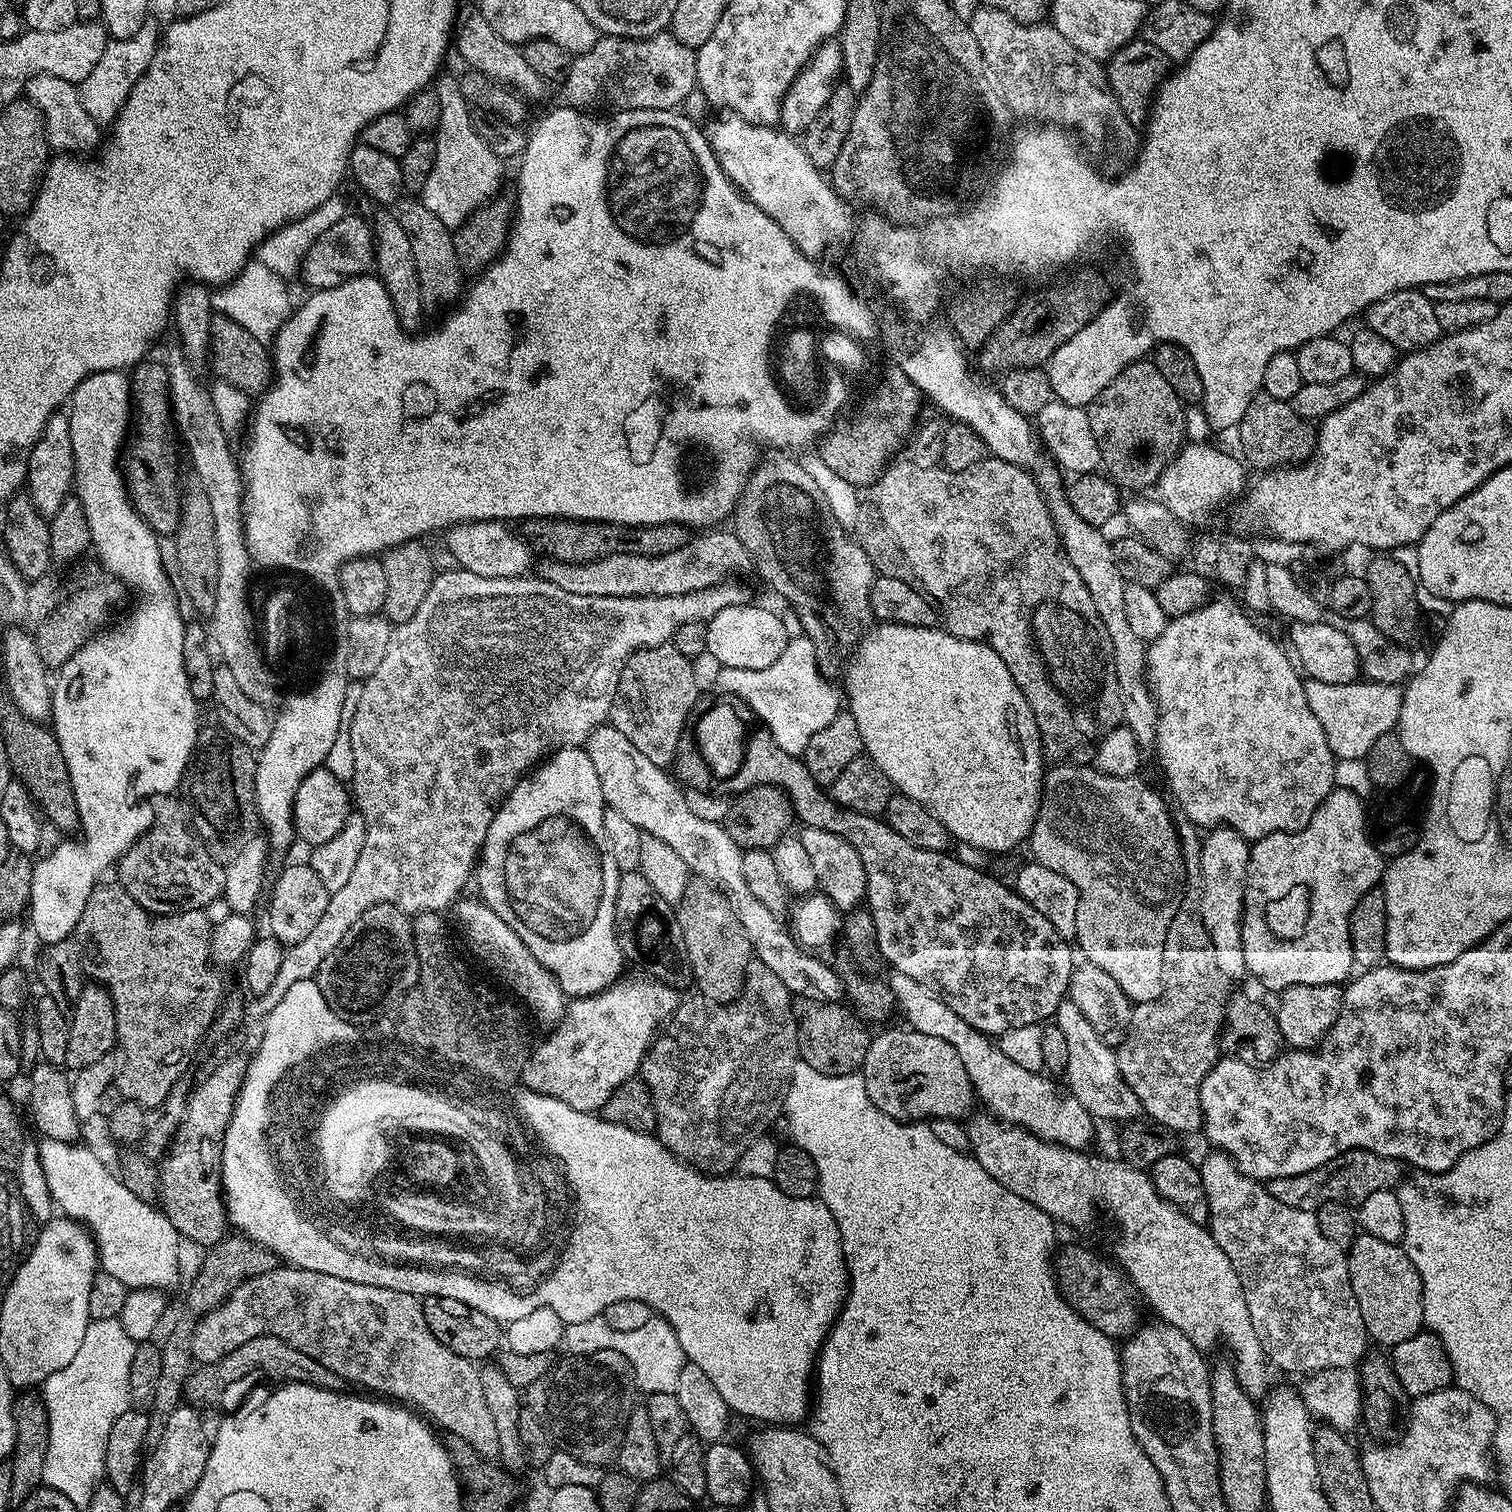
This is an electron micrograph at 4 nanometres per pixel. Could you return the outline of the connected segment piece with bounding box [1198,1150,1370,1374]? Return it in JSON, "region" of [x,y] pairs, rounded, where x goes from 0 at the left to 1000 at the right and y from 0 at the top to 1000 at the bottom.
{"region":[[[804,761],[800,761],[800,763],[800,765],[796,768],[793,768],[792,770],[795,784],[798,787],[798,795],[799,796],[798,812],[801,814],[803,821],[806,821],[806,824],[808,824],[811,832],[813,832],[816,840],[819,840],[819,845],[821,848],[821,853],[824,856],[824,864],[827,866],[827,874],[829,874],[829,880],[835,888],[837,897],[843,904],[845,902],[849,907],[867,909],[874,906],[880,906],[880,905],[897,905],[905,894],[906,886],[903,877],[901,876],[901,870],[899,869],[896,853],[894,852],[892,832],[890,826],[882,824],[882,821],[880,821],[880,819],[875,817],[870,802],[864,802],[860,799],[851,798],[849,795],[845,795],[845,792],[843,792],[843,790],[840,790],[834,781],[821,776],[820,773],[815,770],[814,765],[810,765]]]}

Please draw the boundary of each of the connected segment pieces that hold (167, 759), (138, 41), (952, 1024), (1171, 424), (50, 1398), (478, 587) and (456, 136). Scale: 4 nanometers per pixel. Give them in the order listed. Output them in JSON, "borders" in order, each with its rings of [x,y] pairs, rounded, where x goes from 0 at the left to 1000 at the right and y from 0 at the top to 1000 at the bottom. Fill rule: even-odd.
{"borders":[[[[70,245],[69,246],[63,246],[57,249],[48,259],[47,263],[44,268],[45,278],[46,279],[46,295],[49,295],[49,308],[50,309],[50,317],[49,318],[49,328],[53,331],[54,336],[57,339],[57,345],[59,346],[59,356],[60,362],[66,367],[66,373],[69,376],[69,378],[72,382],[76,382],[81,386],[83,386],[85,390],[93,395],[90,398],[90,403],[83,409],[80,413],[72,415],[71,417],[63,419],[58,423],[54,428],[51,429],[50,433],[38,442],[38,448],[36,448],[34,452],[34,475],[33,481],[37,485],[37,490],[40,494],[41,501],[44,501],[44,509],[46,509],[46,520],[49,522],[49,530],[52,536],[53,542],[52,552],[56,552],[56,559],[50,554],[42,554],[40,559],[35,562],[32,566],[29,566],[27,569],[24,568],[21,573],[21,583],[20,583],[20,606],[21,606],[21,616],[26,621],[27,625],[35,624],[46,621],[50,617],[52,612],[52,607],[54,607],[54,602],[57,599],[57,594],[63,589],[64,585],[67,584],[69,576],[73,575],[75,572],[79,570],[86,562],[87,559],[98,550],[101,545],[102,539],[100,534],[95,534],[95,529],[100,530],[101,528],[108,528],[112,525],[116,524],[120,521],[122,515],[122,511],[124,509],[124,505],[127,503],[127,499],[130,496],[130,488],[134,483],[132,479],[133,466],[130,464],[126,458],[126,452],[124,451],[123,443],[121,442],[120,435],[120,423],[122,415],[123,413],[122,409],[119,408],[119,399],[116,397],[116,392],[114,390],[114,384],[111,382],[111,378],[108,376],[108,365],[106,363],[107,359],[106,355],[103,353],[91,337],[87,333],[87,330],[85,326],[85,321],[83,319],[83,313],[81,312],[81,300],[83,296],[83,292],[86,288],[86,281],[88,280],[88,261],[85,249],[81,245],[76,246]]],[[[101,15],[95,16],[94,20],[91,20],[91,22],[83,26],[72,26],[62,46],[60,46],[58,51],[53,54],[52,58],[54,70],[64,82],[71,83],[76,80],[77,75],[82,72],[83,65],[97,49],[104,31],[104,19],[103,21],[102,16]]],[[[588,642],[586,650],[590,655],[590,661],[592,666],[598,671],[600,679],[604,683],[610,684],[618,684],[618,687],[623,687],[634,694],[634,700],[636,700],[636,705],[639,705],[639,710],[642,713],[645,724],[647,726],[651,733],[660,741],[665,743],[673,743],[675,746],[683,749],[687,753],[693,754],[696,757],[701,757],[703,759],[711,761],[719,760],[722,751],[726,745],[726,741],[710,726],[706,719],[698,717],[692,711],[688,709],[682,709],[673,702],[668,702],[665,697],[650,683],[644,681],[626,663],[623,663],[612,652],[604,649],[596,643]]],[[[755,237],[745,241],[731,258],[719,268],[721,284],[726,292],[729,312],[741,323],[759,323],[764,321],[771,307],[784,293],[784,268],[776,261],[761,237]]],[[[79,872],[75,873],[62,873],[57,880],[57,884],[52,891],[52,896],[41,906],[38,906],[37,909],[33,909],[28,915],[28,925],[29,931],[32,934],[32,958],[30,959],[30,970],[29,970],[28,981],[31,983],[35,984],[38,988],[42,988],[46,993],[58,996],[60,991],[63,988],[65,982],[69,978],[69,976],[69,962],[70,962],[70,954],[73,951],[73,943],[75,943],[75,940],[78,940],[78,938],[81,938],[82,934],[85,933],[85,928],[85,917],[86,917],[86,901],[89,899],[89,893],[91,887],[86,885],[86,882],[83,882],[83,880],[81,880]]],[[[306,377],[301,378],[302,378],[294,378],[292,381],[291,379],[286,380],[284,390],[282,393],[282,396],[279,396],[279,401],[276,401],[276,403],[274,405],[274,409],[271,409],[269,411],[266,411],[260,415],[259,419],[258,419],[258,427],[255,427],[255,433],[253,435],[253,438],[250,440],[250,443],[247,443],[246,448],[239,452],[239,462],[237,462],[237,470],[234,470],[234,475],[231,478],[231,496],[234,496],[234,512],[231,517],[231,526],[234,530],[235,536],[237,537],[238,540],[241,542],[242,545],[242,560],[239,560],[239,565],[237,565],[237,570],[234,572],[234,576],[233,576],[232,580],[229,583],[229,586],[226,586],[226,589],[224,589],[218,592],[216,604],[213,604],[213,608],[210,609],[210,612],[208,612],[207,616],[205,617],[203,620],[200,620],[200,623],[188,626],[187,639],[184,642],[184,645],[181,646],[181,652],[179,652],[179,655],[176,655],[173,658],[169,659],[169,661],[166,662],[167,664],[165,665],[164,669],[167,672],[170,672],[170,673],[177,672],[179,668],[181,668],[181,665],[184,665],[184,663],[187,663],[187,657],[189,657],[189,655],[192,655],[192,652],[194,652],[194,649],[207,647],[210,642],[210,639],[213,639],[213,634],[216,634],[216,631],[218,631],[218,628],[221,628],[221,626],[224,626],[224,623],[226,623],[229,615],[231,615],[231,612],[234,612],[234,610],[236,607],[242,602],[245,602],[245,599],[247,599],[248,598],[260,598],[271,604],[274,604],[276,603],[293,604],[294,603],[294,601],[298,601],[305,592],[304,589],[308,586],[309,582],[313,580],[313,575],[315,573],[317,564],[321,557],[321,552],[324,549],[324,544],[327,544],[328,536],[331,534],[331,532],[333,531],[334,528],[339,524],[340,520],[343,516],[346,516],[355,506],[362,503],[362,501],[366,499],[366,498],[371,497],[372,495],[382,495],[388,493],[389,487],[391,484],[394,481],[396,481],[397,479],[400,478],[405,473],[405,465],[407,464],[407,457],[409,456],[410,446],[413,442],[413,438],[417,435],[418,432],[423,429],[429,429],[430,427],[442,425],[444,420],[451,414],[454,414],[456,411],[466,413],[469,410],[472,410],[478,403],[480,403],[483,401],[495,399],[496,397],[494,390],[489,386],[484,386],[485,385],[477,385],[469,389],[462,390],[461,392],[448,393],[448,394],[388,394],[388,393],[377,393],[377,390],[372,390],[369,388],[367,388],[367,389],[362,389],[364,387],[363,384],[358,384],[356,382],[349,384],[350,382],[349,380],[341,381],[340,382],[319,382],[316,380],[311,380]]],[[[292,50],[288,54],[287,60],[292,67],[292,78],[287,88],[288,93],[288,104],[287,112],[284,112],[284,118],[282,118],[282,123],[276,131],[285,139],[296,151],[301,151],[309,143],[313,142],[319,136],[323,134],[331,126],[331,121],[333,119],[334,106],[331,105],[316,89],[312,82],[313,72],[310,66],[306,65],[304,54],[300,50]]]]}

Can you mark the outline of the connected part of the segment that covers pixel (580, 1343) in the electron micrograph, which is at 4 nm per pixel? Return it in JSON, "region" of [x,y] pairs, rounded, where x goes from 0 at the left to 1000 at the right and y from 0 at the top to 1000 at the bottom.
{"region":[[[433,869],[427,874],[427,877],[422,880],[403,880],[401,877],[399,870],[388,872],[388,874],[380,874],[373,876],[372,894],[376,897],[390,897],[396,893],[406,893],[414,898],[418,904],[418,910],[421,912],[421,919],[424,921],[440,921],[446,919],[448,909],[451,909],[452,903],[452,894],[448,890],[448,882],[440,874],[438,870]]]}

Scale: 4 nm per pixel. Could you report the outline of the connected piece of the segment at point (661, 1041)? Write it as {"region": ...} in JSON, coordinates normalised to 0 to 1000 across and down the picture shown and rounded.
{"region":[[[499,634],[495,638],[495,644],[492,647],[492,653],[489,655],[489,659],[484,662],[483,664],[473,664],[472,662],[466,659],[457,658],[454,659],[453,661],[452,659],[448,663],[446,669],[438,678],[436,685],[432,687],[431,692],[429,692],[429,696],[425,700],[422,712],[423,714],[425,714],[431,724],[433,734],[434,735],[433,751],[439,756],[439,759],[442,759],[448,767],[452,767],[457,772],[460,772],[462,775],[467,775],[470,778],[480,778],[489,771],[491,763],[493,763],[493,760],[498,755],[501,755],[501,753],[509,751],[509,747],[508,745],[513,740],[515,741],[517,740],[519,734],[519,727],[522,718],[522,713],[530,700],[529,690],[526,683],[526,674],[524,670],[525,659],[523,656],[520,655],[520,652],[517,652],[515,644],[512,644],[512,642],[509,642],[509,639],[507,639],[507,636]]]}

